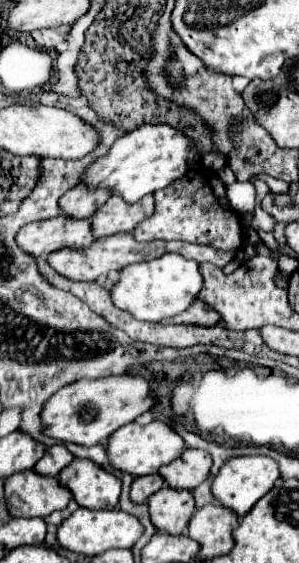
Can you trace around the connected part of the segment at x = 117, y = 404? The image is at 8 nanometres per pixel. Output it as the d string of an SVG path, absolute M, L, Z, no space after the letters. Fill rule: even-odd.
M115 375L103 379L81 379L53 393L45 405L41 421L43 433L57 439L59 443L77 443L77 445L99 445L117 431L121 425L131 423L141 413L153 409L155 399L149 391L149 383L143 377L133 375Z

